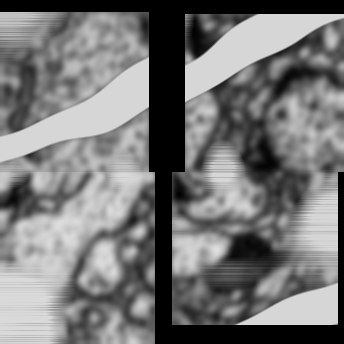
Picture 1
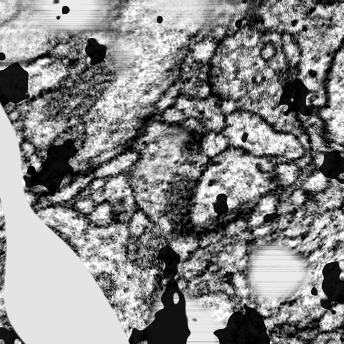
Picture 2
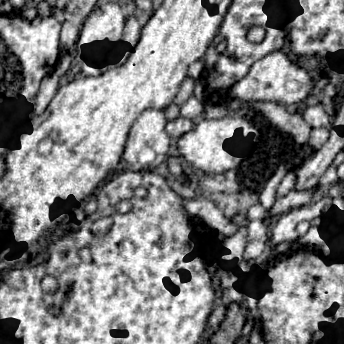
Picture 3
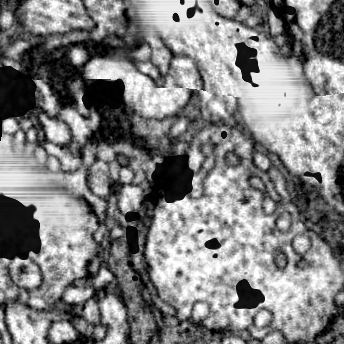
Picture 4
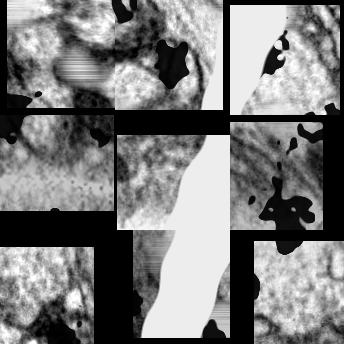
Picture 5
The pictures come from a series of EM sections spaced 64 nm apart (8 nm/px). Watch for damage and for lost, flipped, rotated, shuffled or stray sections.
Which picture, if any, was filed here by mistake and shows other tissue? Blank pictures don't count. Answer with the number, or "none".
2

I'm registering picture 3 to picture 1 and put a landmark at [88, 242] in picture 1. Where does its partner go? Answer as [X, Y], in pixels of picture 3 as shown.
[135, 115]

